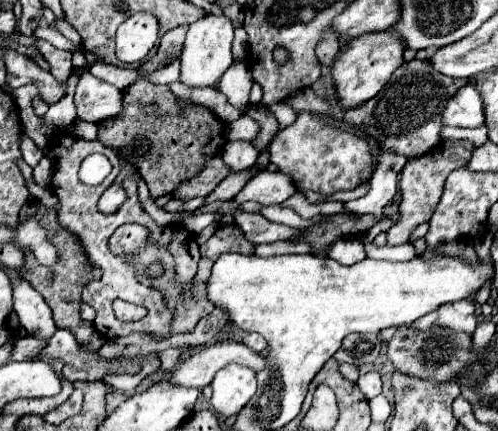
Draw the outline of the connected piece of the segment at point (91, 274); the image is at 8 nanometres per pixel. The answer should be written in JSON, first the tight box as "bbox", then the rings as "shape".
{"bbox":[16,202,100,344],"shape":[[[28,202],[28,206],[24,206],[24,210],[20,210],[20,222],[24,222],[24,218],[38,218],[38,222],[44,226],[44,230],[48,230],[48,242],[54,242],[54,246],[60,250],[60,262],[56,262],[56,266],[40,266],[40,262],[36,262],[36,258],[32,258],[32,254],[24,254],[24,266],[16,268],[16,274],[26,280],[36,292],[42,294],[42,298],[46,300],[46,304],[50,306],[52,314],[54,314],[54,324],[56,328],[66,328],[72,330],[72,334],[76,336],[76,340],[80,344],[88,344],[92,334],[95,332],[94,326],[90,322],[82,322],[80,320],[80,304],[82,304],[82,288],[90,282],[90,280],[98,280],[100,278],[100,270],[90,270],[86,266],[86,254],[80,248],[76,236],[72,236],[68,230],[62,230],[54,210],[44,208],[40,202]]]}

